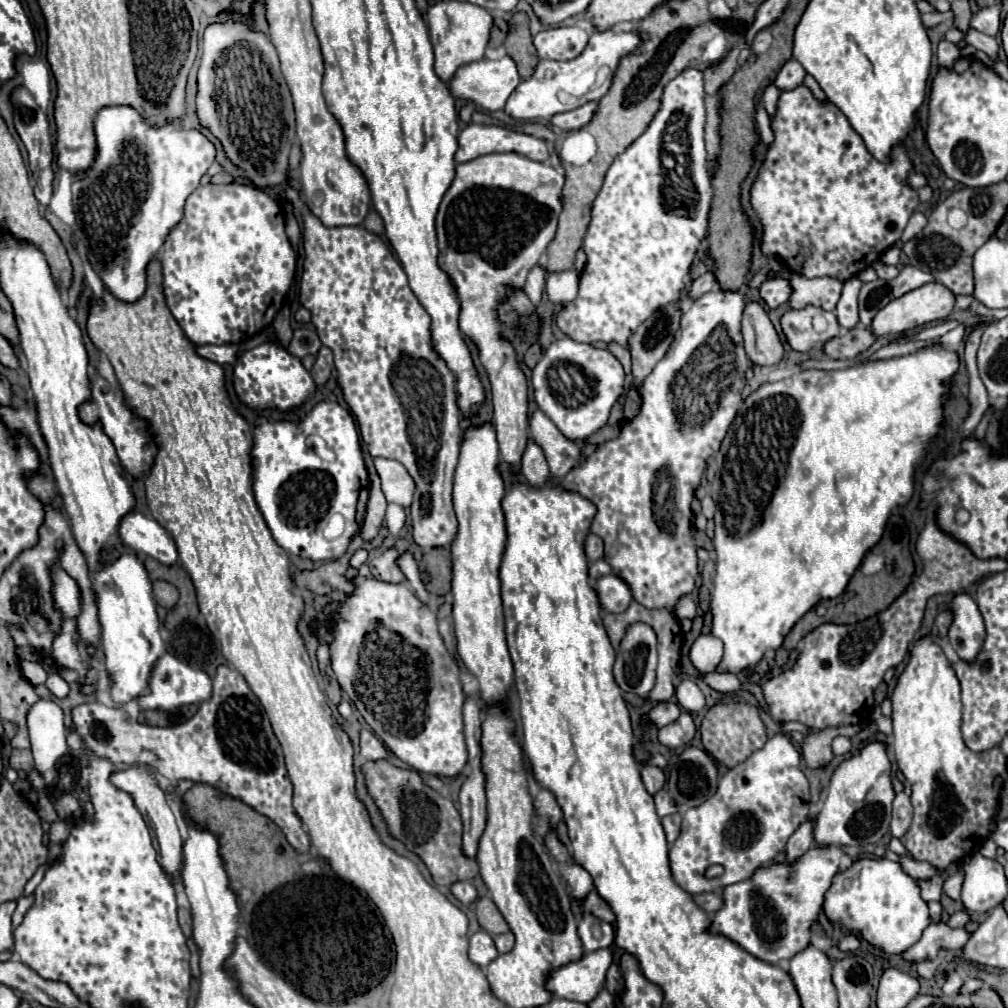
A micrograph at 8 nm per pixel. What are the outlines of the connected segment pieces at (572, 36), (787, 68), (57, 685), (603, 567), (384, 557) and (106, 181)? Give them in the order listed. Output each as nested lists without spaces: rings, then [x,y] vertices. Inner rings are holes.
[[[554,27],[540,31],[534,37],[534,47],[540,59],[566,61],[578,57],[588,43],[588,33],[580,27]]]
[[[792,59],[792,61],[786,61],[786,63],[780,67],[780,73],[776,75],[774,85],[776,85],[778,89],[782,89],[782,91],[794,89],[794,87],[802,85],[804,75],[806,75],[804,67],[802,67],[796,59]]]
[[[50,673],[50,675],[48,675],[46,687],[48,687],[56,697],[66,697],[66,695],[68,695],[68,683],[66,683],[58,673]]]
[[[604,559],[594,561],[594,563],[590,563],[590,567],[588,567],[588,579],[590,579],[592,583],[594,583],[598,577],[608,575],[608,573],[612,573],[612,569],[610,569],[610,565],[608,565]]]
[[[386,549],[382,555],[370,559],[368,567],[370,567],[372,577],[376,577],[380,581],[388,581],[388,583],[400,583],[400,581],[404,581],[404,575],[402,575],[400,567],[394,563],[396,557],[398,557],[396,549]]]
[[[106,107],[96,117],[98,157],[92,169],[72,179],[74,211],[78,231],[74,239],[80,239],[86,247],[88,261],[108,287],[108,291],[120,301],[134,303],[146,291],[146,265],[154,259],[164,243],[164,237],[184,215],[186,197],[200,185],[200,177],[214,163],[214,145],[196,129],[186,129],[182,121],[174,121],[162,127],[142,123],[140,115],[132,107]]]

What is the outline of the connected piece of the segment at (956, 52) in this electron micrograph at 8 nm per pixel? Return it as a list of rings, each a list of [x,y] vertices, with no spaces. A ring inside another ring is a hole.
[[[942,39],[942,41],[938,43],[936,55],[938,55],[938,61],[942,63],[942,67],[950,67],[950,65],[960,57],[960,49],[958,49],[958,45]]]

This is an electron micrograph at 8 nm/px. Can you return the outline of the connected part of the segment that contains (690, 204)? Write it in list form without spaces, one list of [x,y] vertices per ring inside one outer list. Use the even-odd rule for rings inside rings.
[[[688,67],[664,87],[660,109],[646,131],[614,159],[604,175],[602,189],[592,205],[592,221],[584,235],[584,251],[588,261],[580,275],[578,295],[556,313],[556,325],[570,339],[580,343],[616,341],[628,347],[628,337],[656,307],[678,301],[684,287],[682,279],[688,275],[696,249],[706,237],[712,201],[712,185],[704,149],[704,123],[704,77],[700,69]]]

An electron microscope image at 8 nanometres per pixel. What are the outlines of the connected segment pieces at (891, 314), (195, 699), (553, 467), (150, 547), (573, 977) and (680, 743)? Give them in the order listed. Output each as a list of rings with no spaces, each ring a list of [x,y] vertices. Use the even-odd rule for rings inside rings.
[[[938,281],[932,285],[922,285],[920,289],[914,289],[912,293],[906,293],[904,297],[898,297],[896,301],[890,301],[884,309],[880,309],[872,321],[872,331],[880,335],[890,335],[890,333],[902,333],[908,329],[922,327],[926,323],[946,319],[954,311],[954,293],[950,289],[944,289]]]
[[[164,653],[160,661],[152,667],[152,677],[148,683],[148,693],[140,695],[136,701],[140,709],[174,709],[180,705],[190,705],[190,703],[202,703],[210,699],[212,695],[212,679],[198,669],[192,669],[184,665],[180,659],[176,659],[170,653]]]
[[[540,409],[530,415],[530,437],[544,451],[550,473],[558,479],[562,479],[578,461],[582,461],[580,449],[566,439]]]
[[[132,509],[124,521],[120,521],[118,535],[126,547],[134,553],[150,555],[164,565],[178,561],[178,551],[172,537],[154,519],[144,517],[138,509]]]
[[[610,949],[584,953],[580,961],[572,961],[554,969],[546,979],[546,989],[560,999],[588,1003],[604,987],[606,969],[612,963]]]
[[[682,711],[672,725],[658,729],[658,741],[670,749],[682,749],[692,741],[694,733],[696,733],[696,727],[690,713]]]

